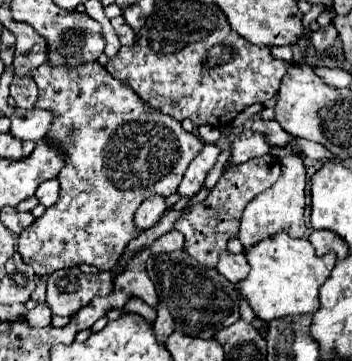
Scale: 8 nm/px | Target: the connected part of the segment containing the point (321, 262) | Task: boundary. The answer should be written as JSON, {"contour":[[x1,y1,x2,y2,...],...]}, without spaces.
{"contour":[[278,234,250,248,250,252,246,252,246,258,252,270,250,270,250,276,246,276,242,284,238,284,238,288,248,298,258,318,274,320,274,318,298,316,298,314,314,316,320,310,318,290,328,280,336,264,334,252,328,252,326,256,316,256,308,238,294,240,286,234]]}

